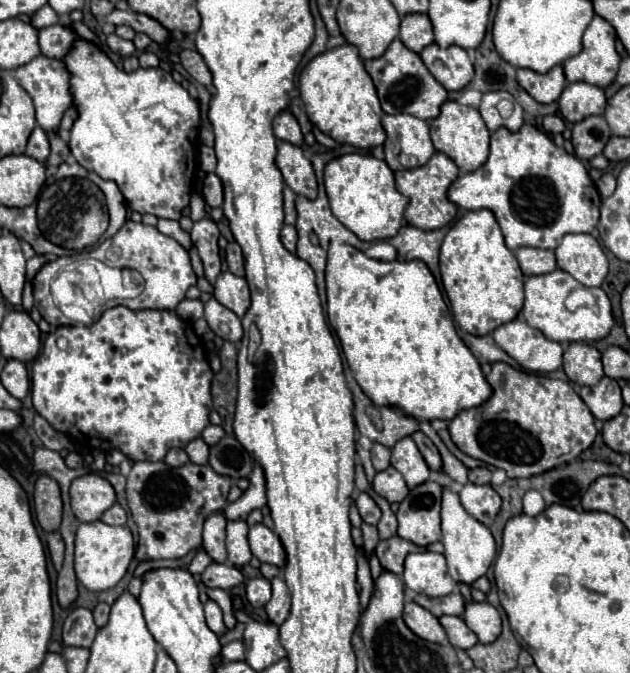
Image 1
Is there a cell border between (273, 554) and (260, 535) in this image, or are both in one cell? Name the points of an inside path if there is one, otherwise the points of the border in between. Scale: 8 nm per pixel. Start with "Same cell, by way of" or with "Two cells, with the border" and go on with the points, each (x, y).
Same cell, by way of (262, 556)

